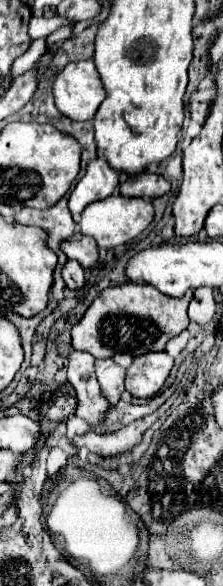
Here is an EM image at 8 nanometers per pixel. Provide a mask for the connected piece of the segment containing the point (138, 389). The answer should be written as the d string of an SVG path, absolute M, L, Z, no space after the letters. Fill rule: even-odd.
M147 352L137 356L127 368L125 388L135 398L153 398L165 384L173 368L173 358L167 352Z

